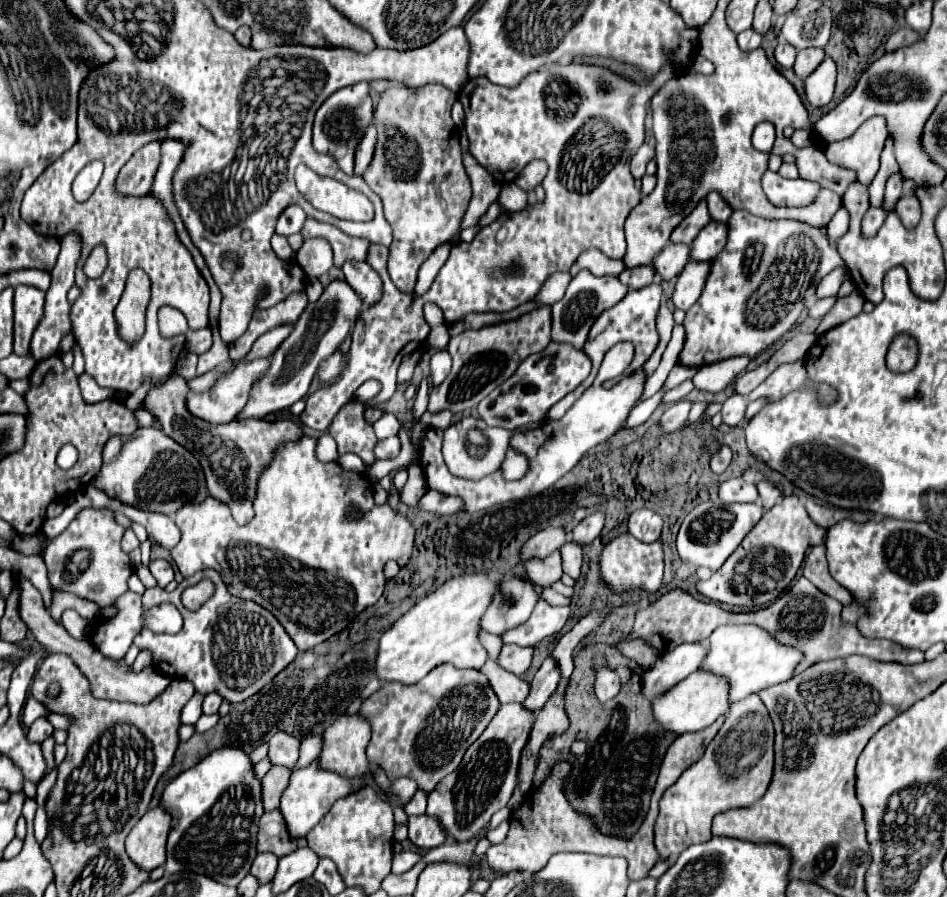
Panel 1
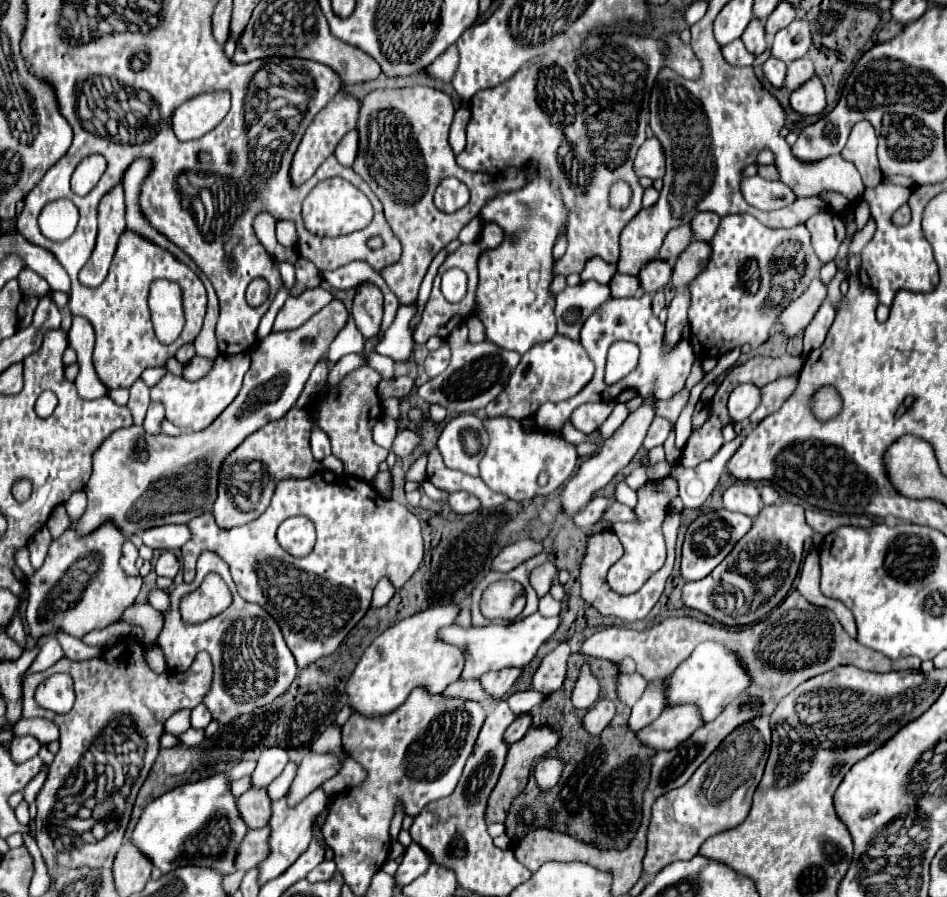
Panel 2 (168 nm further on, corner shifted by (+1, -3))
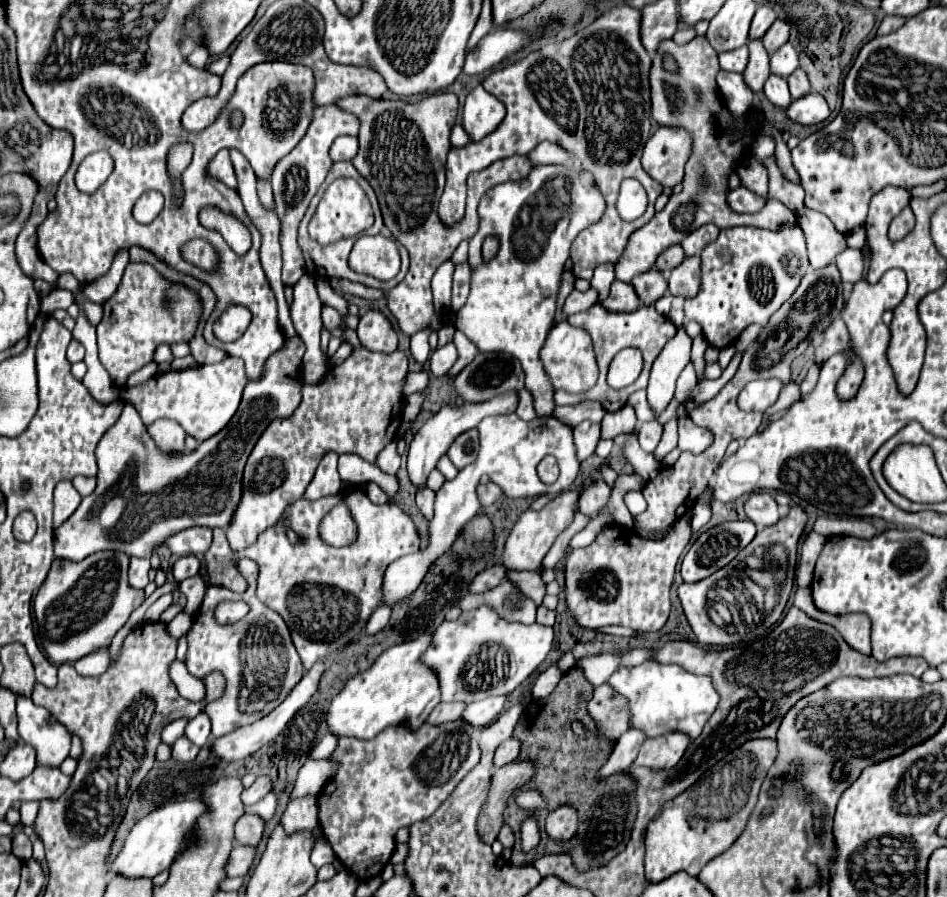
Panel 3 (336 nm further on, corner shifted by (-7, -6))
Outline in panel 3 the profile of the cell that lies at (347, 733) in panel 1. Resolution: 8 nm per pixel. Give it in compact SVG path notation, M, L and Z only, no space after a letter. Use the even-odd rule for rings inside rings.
M307 794L303 798L295 798L287 804L287 810L283 812L281 824L285 832L297 832L297 830L315 830L317 828L317 794Z

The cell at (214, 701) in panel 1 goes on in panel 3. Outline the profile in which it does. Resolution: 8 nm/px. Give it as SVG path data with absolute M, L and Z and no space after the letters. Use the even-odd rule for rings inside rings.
M201 712L201 714L197 714L193 720L189 720L189 724L187 724L187 728L185 728L185 736L187 736L191 742L195 742L197 746L203 746L203 744L209 740L209 736L211 736L209 726L211 726L209 716L207 716L205 712Z

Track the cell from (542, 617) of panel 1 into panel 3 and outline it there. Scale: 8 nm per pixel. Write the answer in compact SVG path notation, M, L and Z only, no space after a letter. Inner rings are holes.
M477 608L463 612L457 620L445 620L433 634L431 646L423 654L423 662L429 664L441 684L441 700L443 702L475 702L483 700L487 696L497 696L497 694L509 694L513 692L529 674L537 670L537 666L545 660L553 646L553 628L543 626L543 624L517 624L517 622L507 622L499 618L491 608ZM487 650L499 650L505 658L507 672L503 678L491 678L487 684L487 672L495 674L489 670L487 662Z

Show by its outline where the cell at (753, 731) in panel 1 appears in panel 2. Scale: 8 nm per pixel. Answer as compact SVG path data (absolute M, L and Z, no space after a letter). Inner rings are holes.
M769 717L753 719L733 731L721 747L693 773L693 777L677 791L665 793L653 803L653 815L647 829L647 853L643 871L655 877L673 861L691 859L699 847L713 835L737 827L751 809L751 797L761 781L771 747Z

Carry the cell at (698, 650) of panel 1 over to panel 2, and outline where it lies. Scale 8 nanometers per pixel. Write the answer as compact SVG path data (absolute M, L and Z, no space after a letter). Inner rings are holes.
M651 681L643 693L643 697L635 703L629 715L629 731L637 733L647 727L651 721L661 715L665 709L665 695L661 695L661 681Z

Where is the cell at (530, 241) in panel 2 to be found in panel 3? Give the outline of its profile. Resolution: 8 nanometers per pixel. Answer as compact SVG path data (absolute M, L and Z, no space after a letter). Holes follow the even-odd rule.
M555 164L535 166L531 174L521 182L505 182L501 186L493 186L493 190L489 190L479 202L481 226L477 234L469 240L469 264L473 268L471 292L465 306L457 314L455 328L461 330L469 340L473 340L481 352L509 352L521 360L525 370L525 386L533 394L535 410L539 416L551 416L555 408L553 388L549 386L549 378L543 372L539 350L545 344L549 330L553 328L563 264L569 258L569 246L573 238L583 228L597 222L603 210L605 200L593 186L591 178L575 174L571 166L555 166ZM489 234L497 234L501 238L501 246L497 256L485 264L481 258L481 244Z

